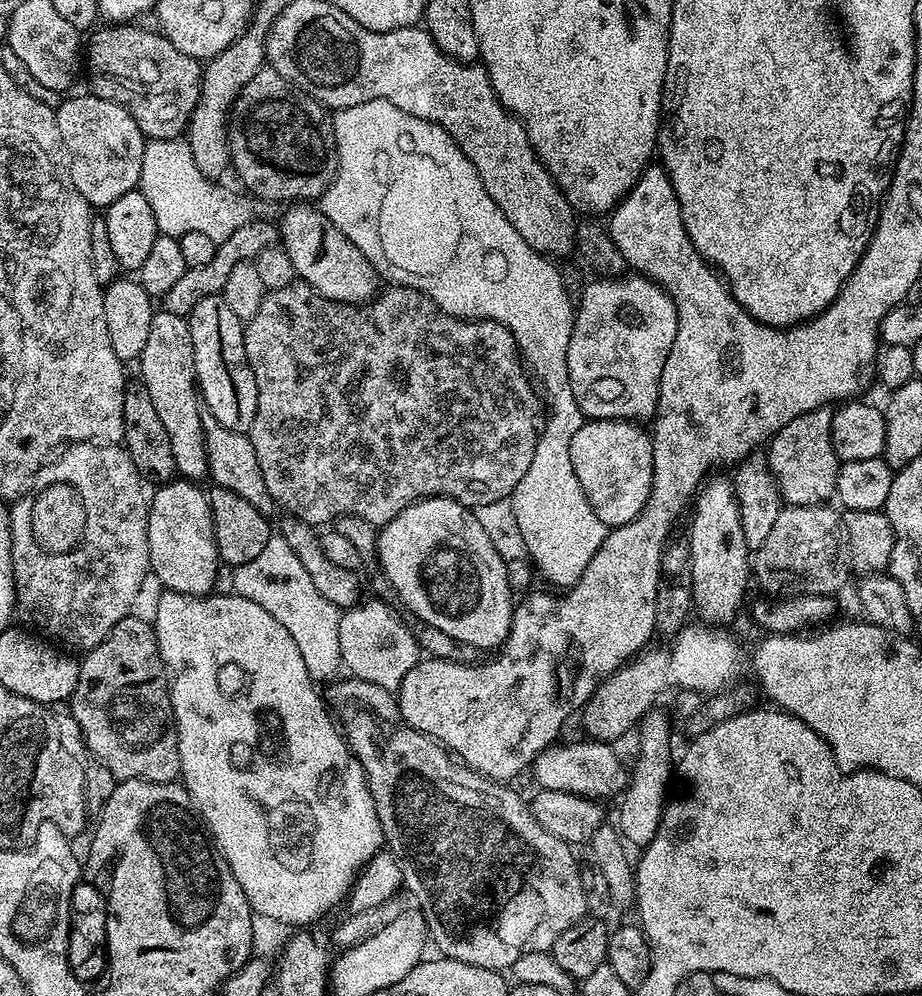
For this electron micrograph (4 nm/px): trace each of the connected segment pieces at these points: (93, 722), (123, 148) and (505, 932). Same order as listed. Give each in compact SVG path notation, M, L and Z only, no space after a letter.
M130 614L106 634L106 638L97 648L87 649L86 655L80 660L80 673L78 674L78 686L74 686L70 697L72 704L72 716L76 719L76 724L80 727L80 732L84 735L84 744L92 751L92 756L97 765L110 774L116 776L117 781L122 780L145 780L146 782L162 782L170 784L180 780L180 759L178 758L178 738L176 737L176 719L172 713L172 694L170 691L170 676L164 666L164 660L160 657L158 642L156 641L156 630L151 623L139 620L136 614Z
M69 95L56 108L60 143L66 153L74 186L96 210L107 210L122 194L137 191L146 137L122 106L101 96Z
M356 710L356 713L349 718L348 725L343 725L342 732L347 739L348 747L352 749L362 770L368 775L368 789L374 798L374 806L378 814L378 822L382 826L387 851L391 852L392 857L400 863L403 887L406 892L408 888L409 897L412 895L420 903L417 905L428 923L431 943L434 948L436 944L437 950L440 951L437 953L441 957L466 962L470 966L482 966L486 970L495 972L508 970L511 969L514 962L518 962L518 958L523 958L526 954L551 952L554 942L558 942L561 934L589 915L588 892L584 889L584 876L580 873L579 866L576 865L575 854L572 853L575 852L573 845L543 828L534 818L529 801L523 800L512 789L512 786L478 774L453 756L440 741L435 740L432 736L427 736L407 726L393 726L391 723L381 722L377 716L373 716L367 710Z

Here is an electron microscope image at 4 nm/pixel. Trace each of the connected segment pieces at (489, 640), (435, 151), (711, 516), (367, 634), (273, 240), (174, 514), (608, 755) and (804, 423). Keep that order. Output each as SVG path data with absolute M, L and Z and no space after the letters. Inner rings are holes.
M445 496L419 500L379 529L376 560L384 571L381 572L383 579L394 586L396 600L404 603L415 619L442 630L442 634L450 634L450 638L470 642L478 650L496 650L503 645L512 625L514 589L508 581L504 559L494 550L494 542L482 530L473 509Z
M371 100L370 102L362 102L358 106L339 109L331 117L331 122L332 133L336 139L338 163L336 177L333 178L332 185L324 191L324 195L318 201L320 211L326 214L326 218L330 218L330 222L334 222L334 226L338 226L338 230L342 230L342 234L346 234L346 238L350 238L350 242L354 242L354 246L358 246L358 250L362 250L362 254L366 254L368 261L385 277L387 277L386 275L394 275L397 268L395 280L397 285L416 288L422 294L429 296L443 312L457 316L460 320L493 320L509 328L512 336L516 339L516 346L520 349L523 363L530 368L532 364L531 371L534 376L534 371L536 371L537 377L535 376L535 379L538 381L539 387L542 389L543 399L546 401L547 416L540 429L540 437L536 443L534 458L530 462L530 470L526 470L522 482L518 482L518 486L512 492L510 499L514 506L514 518L518 522L518 530L522 534L522 542L526 542L526 550L535 571L539 575L541 572L550 583L557 584L557 586L552 585L557 589L567 590L571 588L582 578L582 574L590 566L590 560L594 558L594 554L598 554L598 550L610 531L600 521L598 514L594 512L594 506L590 506L590 502L574 472L574 462L570 462L570 442L574 438L574 434L578 434L578 430L586 423L584 411L580 409L578 402L574 402L574 394L570 390L568 371L566 370L566 350L570 346L570 334L574 319L573 297L572 300L568 297L568 292L564 289L564 280L560 277L559 270L552 265L555 263L549 257L535 252L526 242L526 238L522 238L522 234L518 234L518 230L514 230L514 226L510 226L506 214L502 214L502 210L498 210L498 206L494 206L494 198L490 198L490 194L486 194L478 170L474 170L470 158L466 158L466 154L462 154L462 150L456 145L454 138L450 138L450 134L446 134L446 130L442 126L426 124L422 118L414 118L414 114L404 114L402 110L398 110L398 106L385 100Z
M724 474L713 475L700 490L694 502L696 517L692 520L692 529L686 533L692 551L694 608L699 619L712 626L724 626L727 620L739 614L744 604L744 595L748 592L748 580L750 584L754 572L746 534L742 528L740 507L736 501L735 483L729 477L727 480L720 475Z
M368 598L347 609L340 618L341 658L356 678L399 678L421 659L422 653L416 636L407 623L396 617L391 603Z
M265 218L250 222L246 226L238 226L238 230L234 230L234 234L230 234L230 238L226 238L226 242L222 242L217 247L214 258L210 258L210 262L206 262L206 266L187 268L182 274L182 278L178 278L178 282L174 282L174 286L170 286L170 290L166 290L166 294L162 298L163 311L187 318L194 310L194 306L198 306L198 302L202 302L202 298L221 295L230 270L234 270L234 266L238 266L238 262L255 261L256 256L262 254L262 250L271 248L277 243L278 228L273 221L272 224L270 221L271 219Z
M173 478L166 484L161 484L155 489L156 493L151 493L150 503L148 505L148 567L153 577L164 583L163 587L169 592L188 592L192 596L202 596L213 591L216 584L216 564L221 563L220 555L216 549L216 539L214 538L214 526L212 525L212 511L208 505L208 498L205 489L200 489L199 483L183 478Z
M583 738L578 744L557 742L552 747L537 754L530 765L530 773L540 783L543 790L572 792L576 796L595 798L600 802L608 802L611 796L619 797L630 781L629 765L620 761L611 743L602 740Z
M828 406L815 408L794 418L794 422L786 422L786 426L782 426L782 430L772 437L772 449L767 449L766 455L785 505L828 504L835 497L842 461L832 441L833 413L833 409Z

